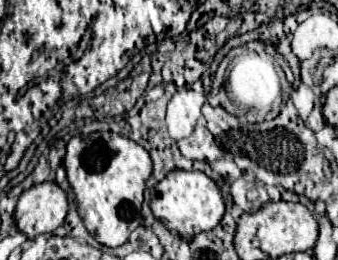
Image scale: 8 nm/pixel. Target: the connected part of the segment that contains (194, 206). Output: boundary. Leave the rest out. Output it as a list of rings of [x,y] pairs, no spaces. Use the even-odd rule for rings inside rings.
[[[172,170],[166,174],[164,180],[156,184],[150,192],[150,208],[170,232],[178,232],[180,238],[190,240],[198,232],[212,230],[224,216],[224,200],[220,194],[220,188],[212,178],[208,178],[204,172],[192,170]]]

